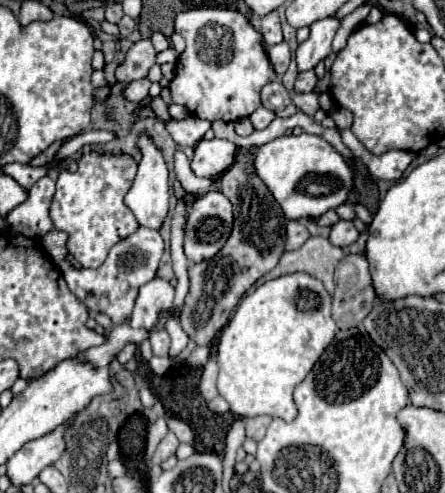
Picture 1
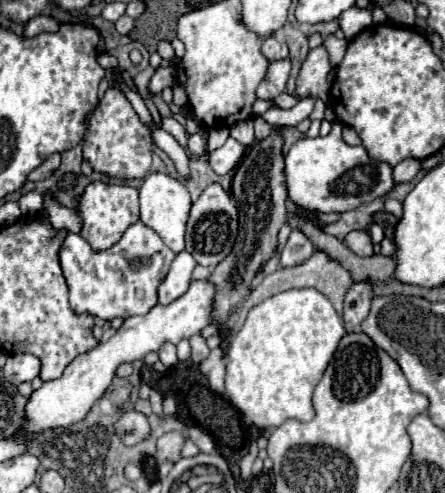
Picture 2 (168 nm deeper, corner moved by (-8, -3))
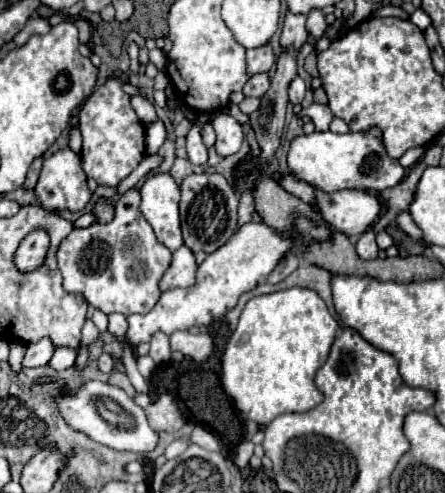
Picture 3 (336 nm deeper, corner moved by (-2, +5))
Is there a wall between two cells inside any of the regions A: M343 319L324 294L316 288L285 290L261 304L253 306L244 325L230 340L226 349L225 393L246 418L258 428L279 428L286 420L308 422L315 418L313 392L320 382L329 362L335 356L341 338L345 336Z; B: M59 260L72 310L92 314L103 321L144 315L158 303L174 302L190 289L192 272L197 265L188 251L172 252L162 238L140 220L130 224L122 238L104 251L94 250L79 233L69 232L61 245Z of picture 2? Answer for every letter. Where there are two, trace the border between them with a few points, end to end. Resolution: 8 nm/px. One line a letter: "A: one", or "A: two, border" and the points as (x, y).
A: one
B: two, border (176, 254), (171, 261), (167, 273), (157, 287), (156, 293), (159, 302)

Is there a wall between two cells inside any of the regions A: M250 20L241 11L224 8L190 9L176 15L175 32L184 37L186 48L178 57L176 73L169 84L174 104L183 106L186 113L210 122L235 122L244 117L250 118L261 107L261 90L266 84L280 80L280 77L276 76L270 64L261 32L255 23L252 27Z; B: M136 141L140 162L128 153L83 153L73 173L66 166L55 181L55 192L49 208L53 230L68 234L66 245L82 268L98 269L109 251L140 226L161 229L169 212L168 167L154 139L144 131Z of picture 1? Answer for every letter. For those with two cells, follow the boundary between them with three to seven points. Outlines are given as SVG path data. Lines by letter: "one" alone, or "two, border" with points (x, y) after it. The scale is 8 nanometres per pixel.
A: one
B: two, border (138, 163), (133, 181), (123, 197), (123, 202), (141, 225)

